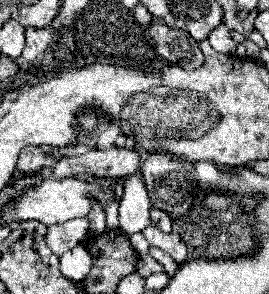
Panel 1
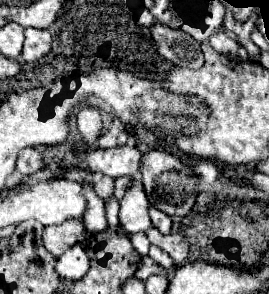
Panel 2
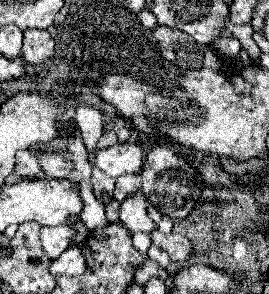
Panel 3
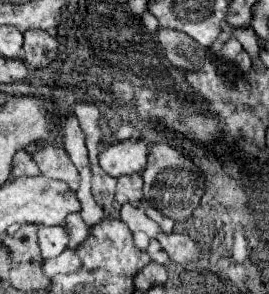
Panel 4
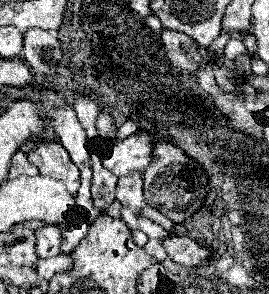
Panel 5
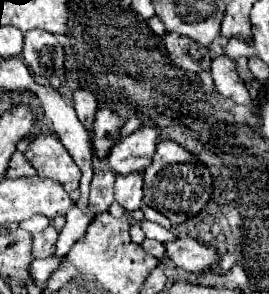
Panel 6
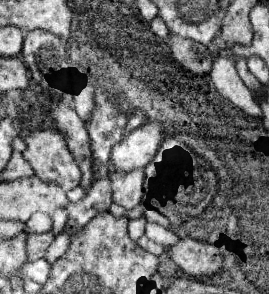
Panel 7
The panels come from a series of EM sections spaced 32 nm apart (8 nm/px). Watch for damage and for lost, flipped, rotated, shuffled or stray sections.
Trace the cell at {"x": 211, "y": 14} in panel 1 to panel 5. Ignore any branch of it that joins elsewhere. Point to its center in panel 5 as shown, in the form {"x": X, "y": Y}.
{"x": 197, "y": 9}

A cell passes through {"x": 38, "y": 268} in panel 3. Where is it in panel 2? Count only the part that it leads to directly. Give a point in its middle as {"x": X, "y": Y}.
{"x": 22, "y": 263}

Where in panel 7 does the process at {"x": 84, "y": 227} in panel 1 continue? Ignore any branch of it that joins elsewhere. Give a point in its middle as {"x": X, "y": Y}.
{"x": 39, "y": 244}

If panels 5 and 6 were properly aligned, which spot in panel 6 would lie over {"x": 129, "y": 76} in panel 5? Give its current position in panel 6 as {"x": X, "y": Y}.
{"x": 129, "y": 76}

